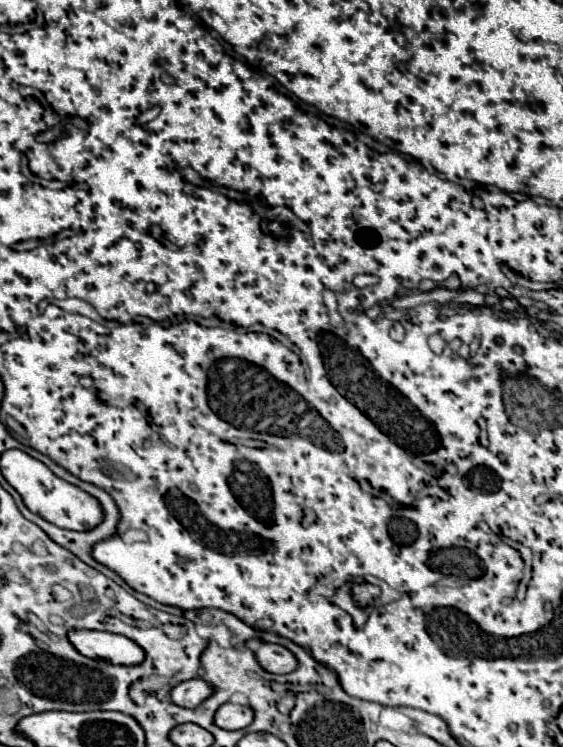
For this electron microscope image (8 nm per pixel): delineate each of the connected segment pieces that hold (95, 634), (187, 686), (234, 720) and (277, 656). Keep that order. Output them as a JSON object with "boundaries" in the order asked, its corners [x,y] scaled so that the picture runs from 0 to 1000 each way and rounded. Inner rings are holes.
{"boundaries":[[[[124,843],[121,857],[153,881],[220,892],[238,892],[256,884],[252,867],[213,849],[178,843]]],[[[345,908],[345,910],[330,910],[330,913],[313,916],[313,921],[306,921],[306,926],[302,926],[302,937],[306,937],[313,945],[323,945],[323,948],[348,948],[348,945],[355,945],[377,926],[380,926],[380,924],[377,924],[373,916],[366,916],[366,913],[355,910],[355,908]]],[[[394,942],[380,956],[380,969],[394,977],[430,977],[451,964],[451,953],[440,945]]],[[[465,862],[455,870],[455,884],[472,900],[483,900],[483,902],[512,902],[529,889],[519,873],[512,873],[497,862]]]]}

